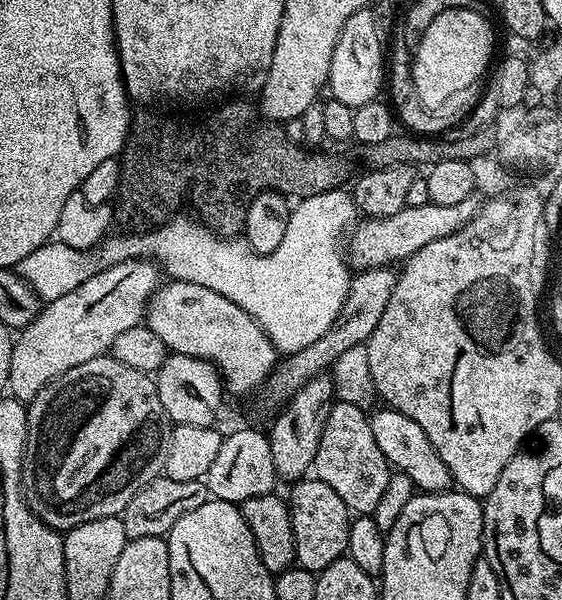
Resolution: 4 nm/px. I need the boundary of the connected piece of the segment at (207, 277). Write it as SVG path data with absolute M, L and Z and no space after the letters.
M340 188L298 199L289 216L289 228L285 228L285 240L281 240L281 244L277 244L271 254L259 254L242 237L224 238L208 230L194 217L175 216L154 228L147 228L144 234L112 233L87 250L71 248L58 240L46 242L37 248L37 252L29 252L29 256L19 262L17 273L34 288L40 303L46 304L57 300L57 296L65 296L65 292L73 292L73 288L81 288L89 276L97 276L97 272L105 272L105 268L113 268L115 264L134 258L150 260L174 281L201 284L201 288L213 288L213 292L221 292L225 300L233 300L237 307L243 308L257 322L268 337L274 339L278 353L286 356L301 352L301 348L309 348L313 340L321 340L321 336L329 332L333 320L337 320L341 304L345 304L353 277L352 267L345 257L345 235L357 222L355 199L345 191Z

